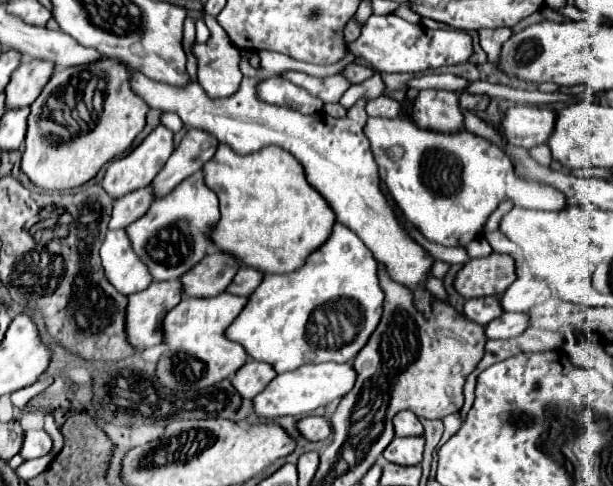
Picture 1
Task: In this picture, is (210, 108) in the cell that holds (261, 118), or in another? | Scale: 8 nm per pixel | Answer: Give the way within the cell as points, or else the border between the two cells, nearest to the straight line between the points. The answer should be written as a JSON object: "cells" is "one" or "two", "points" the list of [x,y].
{"cells":"one","points":[[236,112]]}

